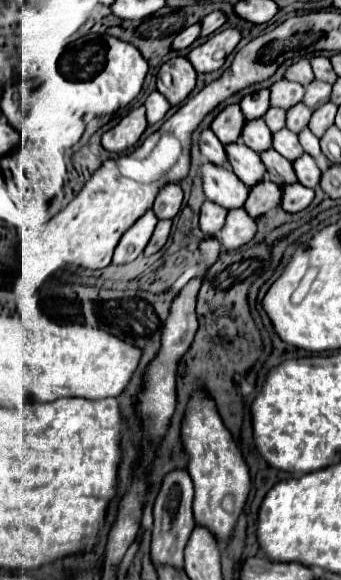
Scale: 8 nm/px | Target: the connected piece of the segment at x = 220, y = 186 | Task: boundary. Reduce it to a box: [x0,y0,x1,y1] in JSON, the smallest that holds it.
[200,162,248,210]

